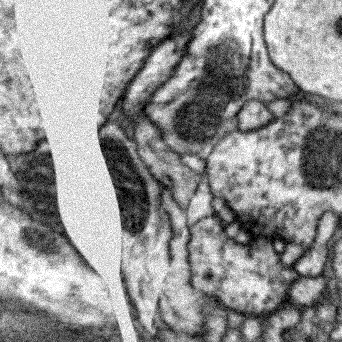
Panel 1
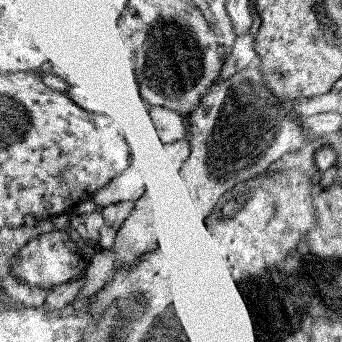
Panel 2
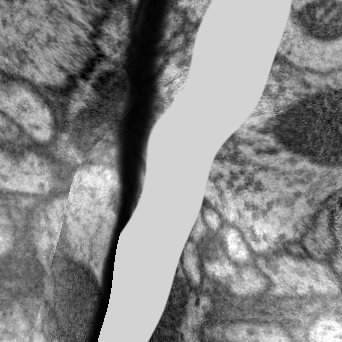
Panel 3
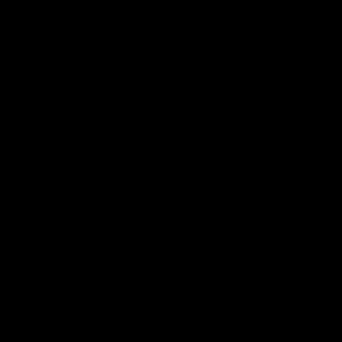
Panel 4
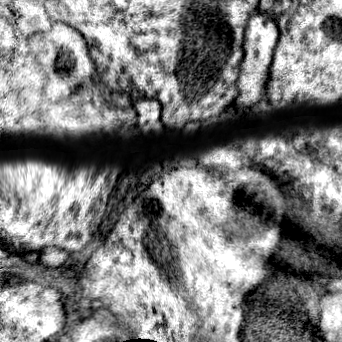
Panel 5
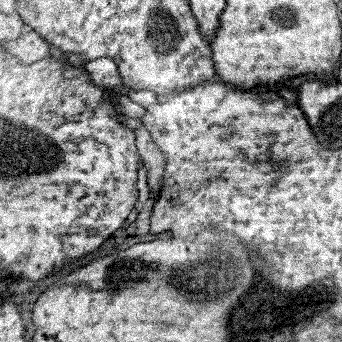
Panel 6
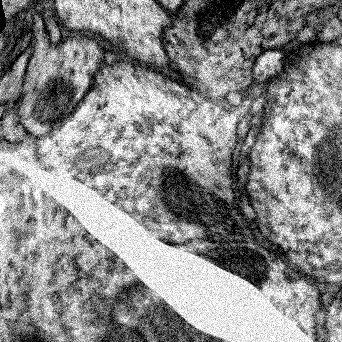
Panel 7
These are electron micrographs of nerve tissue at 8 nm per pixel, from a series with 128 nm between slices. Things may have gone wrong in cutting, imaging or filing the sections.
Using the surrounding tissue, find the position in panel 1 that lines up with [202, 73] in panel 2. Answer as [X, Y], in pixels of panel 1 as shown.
[172, 111]

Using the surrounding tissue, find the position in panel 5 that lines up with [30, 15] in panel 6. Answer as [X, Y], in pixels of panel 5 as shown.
[61, 19]

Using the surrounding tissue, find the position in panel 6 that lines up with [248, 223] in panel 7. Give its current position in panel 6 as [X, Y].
[135, 221]

